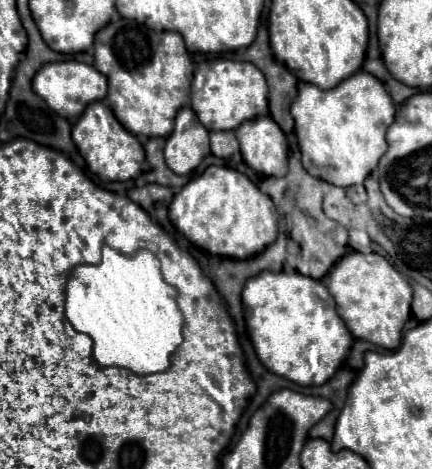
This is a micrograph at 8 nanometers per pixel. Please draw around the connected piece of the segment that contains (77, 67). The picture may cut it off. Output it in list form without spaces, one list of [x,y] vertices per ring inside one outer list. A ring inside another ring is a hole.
[[[61,61],[61,63],[47,63],[39,69],[33,77],[33,91],[45,99],[45,103],[67,119],[77,119],[85,107],[93,101],[101,101],[107,95],[107,77],[95,67],[79,61]]]

